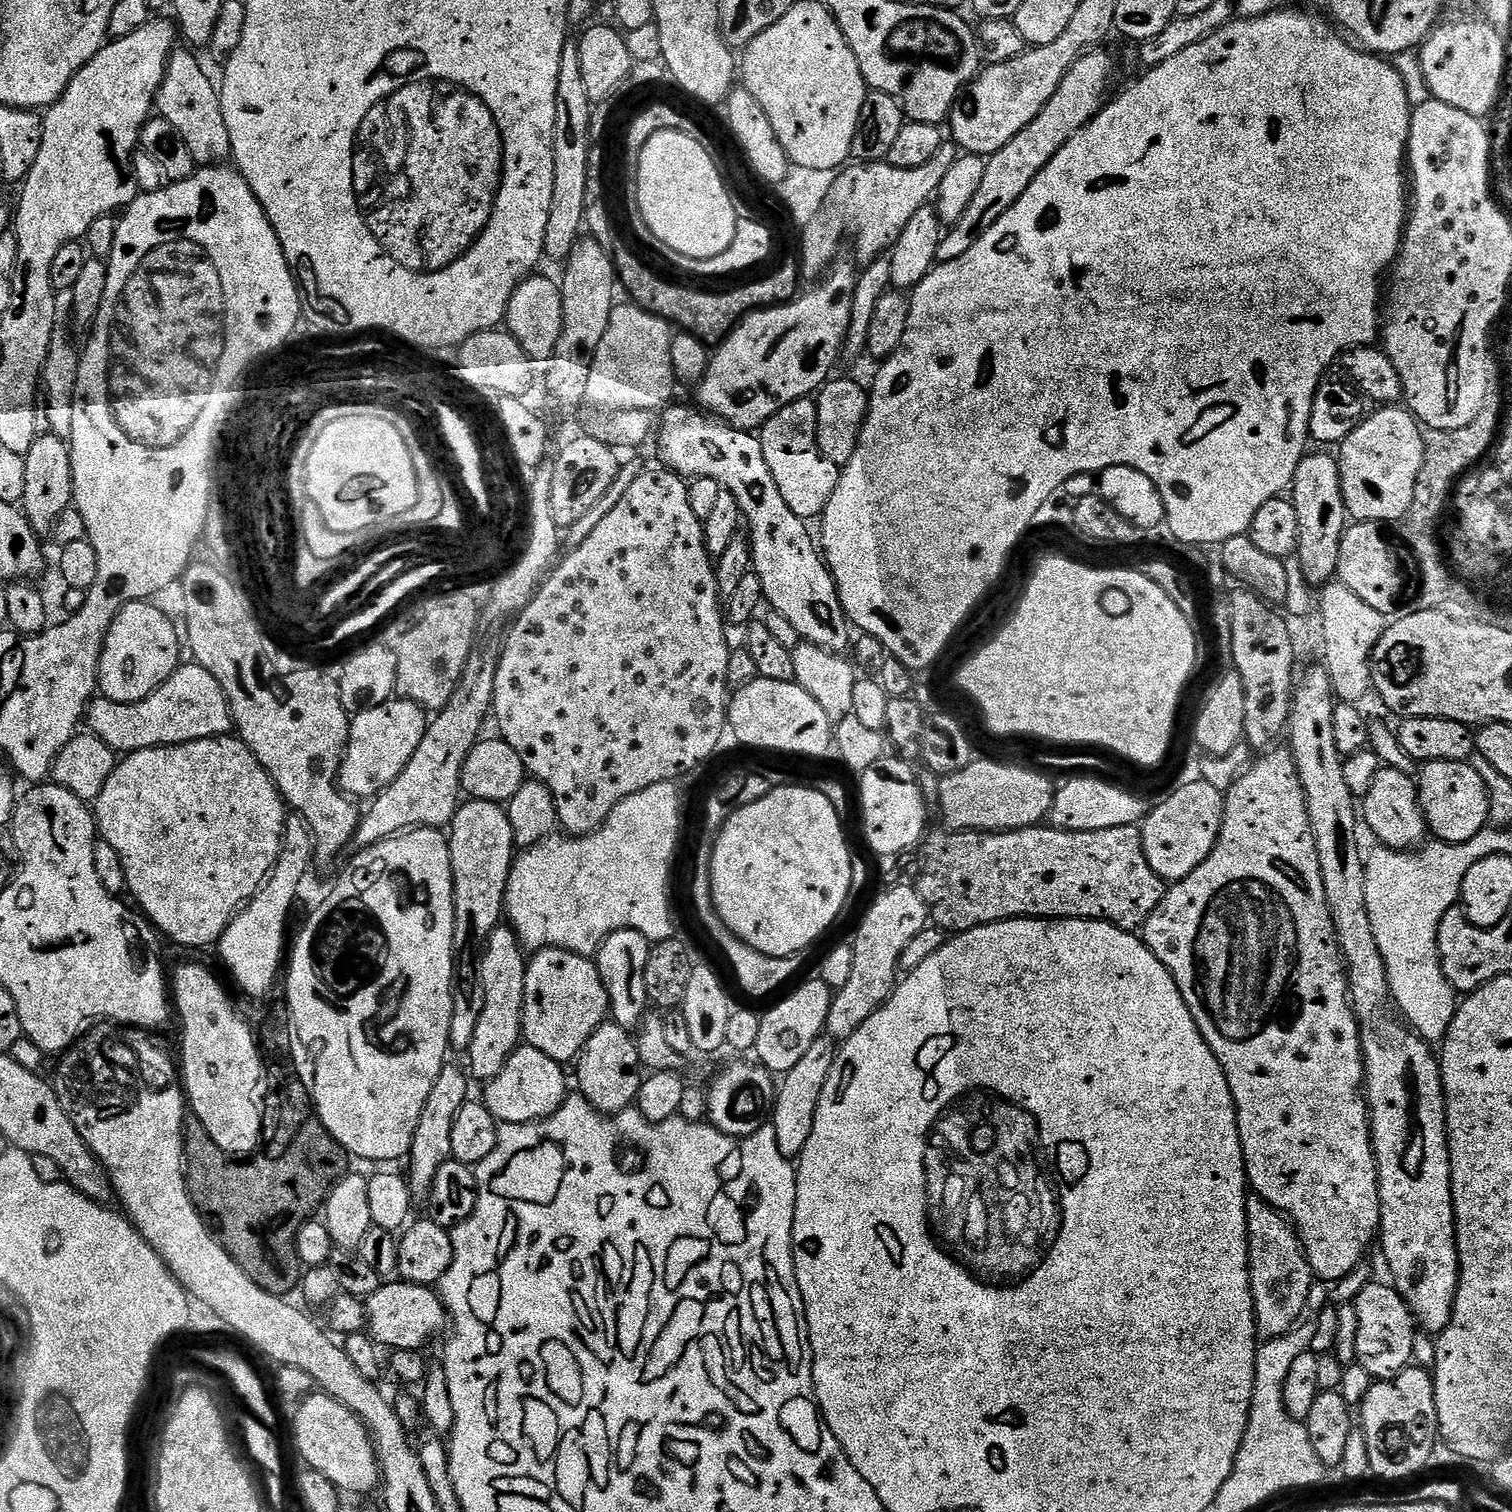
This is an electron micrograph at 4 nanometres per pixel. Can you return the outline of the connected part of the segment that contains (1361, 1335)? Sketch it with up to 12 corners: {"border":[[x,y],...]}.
{"border":[[1391,1283],[1367,1284],[1356,1363],[1373,1381],[1413,1363],[1418,1321]]}

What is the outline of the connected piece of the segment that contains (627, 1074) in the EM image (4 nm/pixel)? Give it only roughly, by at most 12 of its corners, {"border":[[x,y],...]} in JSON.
{"border":[[601,1024],[576,1066],[579,1095],[613,1117],[637,1103],[642,1063],[622,1026]]}

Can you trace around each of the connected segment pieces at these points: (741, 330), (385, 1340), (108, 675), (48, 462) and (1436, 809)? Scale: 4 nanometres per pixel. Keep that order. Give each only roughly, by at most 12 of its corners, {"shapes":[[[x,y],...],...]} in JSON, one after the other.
{"shapes":[[[857,269],[750,312],[711,353],[705,413],[756,430],[833,375]],[[384,1282],[367,1297],[369,1336],[421,1351],[446,1328],[431,1287]],[[135,600],[104,633],[99,695],[137,704],[182,663],[182,632]],[[37,435],[22,511],[47,538],[73,507],[72,449]],[[1430,760],[1420,806],[1437,841],[1489,823],[1488,786],[1463,760]]]}

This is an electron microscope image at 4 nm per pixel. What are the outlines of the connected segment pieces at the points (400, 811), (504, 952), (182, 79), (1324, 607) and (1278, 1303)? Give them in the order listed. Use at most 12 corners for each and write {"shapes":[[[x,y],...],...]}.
{"shapes":[[[495,655],[466,662],[414,758],[354,837],[451,825],[489,719]],[[511,927],[482,949],[486,994],[466,1053],[496,1080],[522,1044],[526,956]],[[177,47],[154,108],[196,161],[232,154],[220,93]],[[1343,586],[1318,596],[1323,667],[1335,695],[1372,688],[1372,651],[1386,627]],[[1249,1199],[1256,1335],[1295,1328],[1314,1283],[1295,1224]]]}

